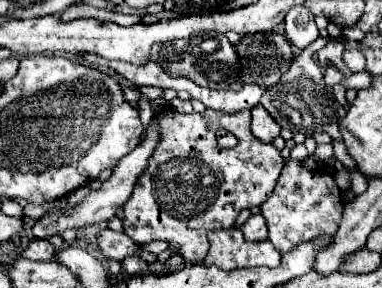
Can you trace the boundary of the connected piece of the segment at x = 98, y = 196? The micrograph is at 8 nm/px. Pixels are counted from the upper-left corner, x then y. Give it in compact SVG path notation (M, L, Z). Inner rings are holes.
M152 120L152 122L146 126L144 142L140 142L130 154L126 154L126 156L114 166L112 176L110 176L106 182L102 182L102 186L100 186L98 190L92 190L92 192L88 194L88 198L86 198L82 204L78 204L78 208L76 208L76 206L74 206L74 208L68 206L66 214L58 214L58 212L56 212L56 214L48 214L48 216L44 216L42 220L38 220L36 226L32 228L34 236L36 236L36 238L50 238L50 236L54 236L54 234L62 234L62 232L68 230L68 228L86 228L86 226L90 226L90 224L98 224L98 222L104 222L104 220L114 218L116 212L118 212L118 208L122 208L124 202L130 198L138 176L146 170L148 158L152 156L156 144L158 144L158 138L160 138L158 124Z

